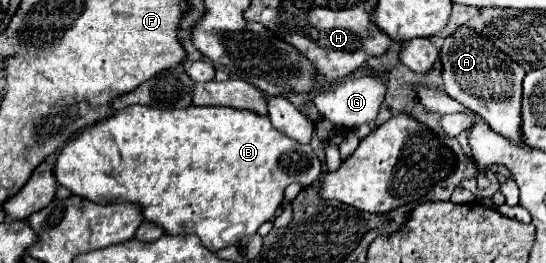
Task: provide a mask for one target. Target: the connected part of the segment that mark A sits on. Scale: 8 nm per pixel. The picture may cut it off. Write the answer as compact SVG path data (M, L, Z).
M458 28L452 36L444 40L442 52L444 66L444 86L446 94L460 104L466 104L472 112L486 120L494 132L506 136L506 140L518 140L518 144L526 144L522 140L522 80L524 68L510 60L504 52L500 52L490 40L484 40L470 32L468 28Z

